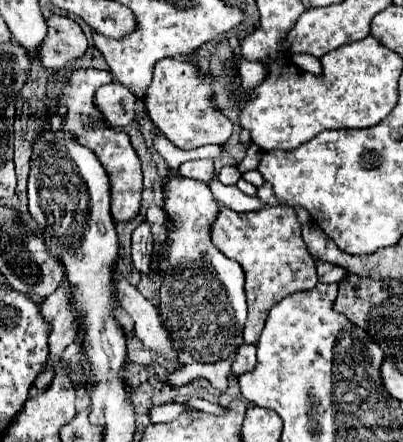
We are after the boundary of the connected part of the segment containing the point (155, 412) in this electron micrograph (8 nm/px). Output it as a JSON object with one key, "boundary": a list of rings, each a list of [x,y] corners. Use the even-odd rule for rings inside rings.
{"boundary":[[[168,402],[168,404],[162,404],[162,406],[154,406],[150,410],[150,422],[152,424],[170,422],[170,420],[178,418],[182,412],[188,412],[188,408],[184,404],[178,404],[178,402]]]}

